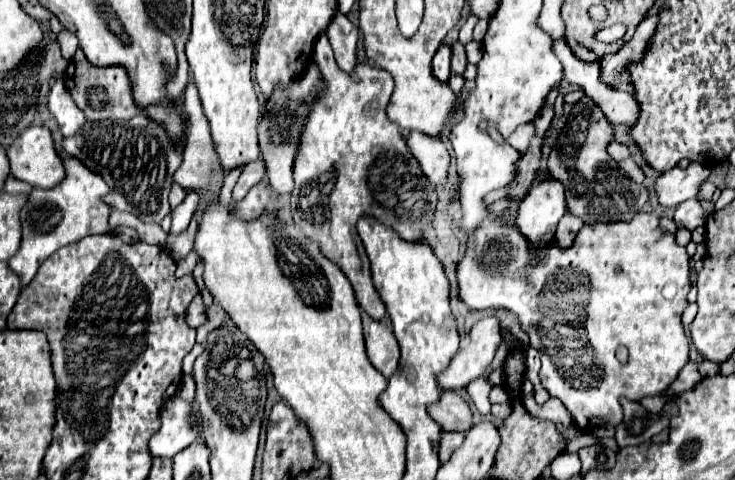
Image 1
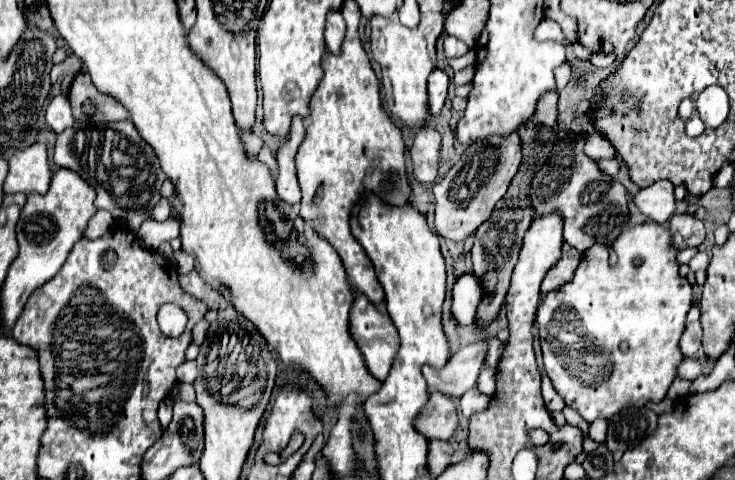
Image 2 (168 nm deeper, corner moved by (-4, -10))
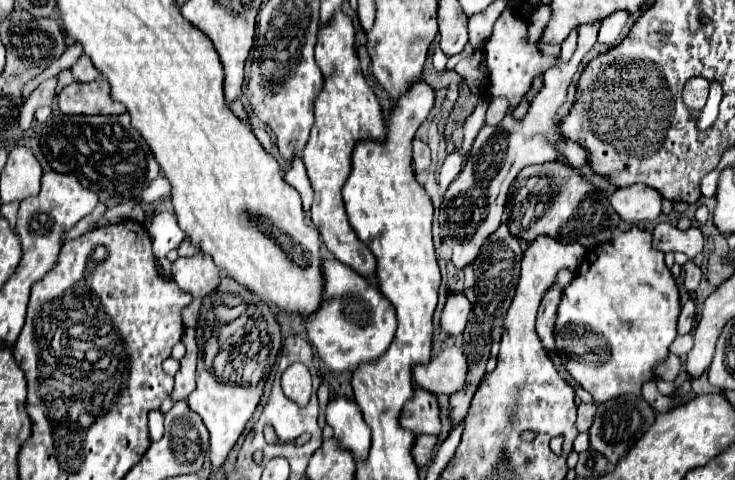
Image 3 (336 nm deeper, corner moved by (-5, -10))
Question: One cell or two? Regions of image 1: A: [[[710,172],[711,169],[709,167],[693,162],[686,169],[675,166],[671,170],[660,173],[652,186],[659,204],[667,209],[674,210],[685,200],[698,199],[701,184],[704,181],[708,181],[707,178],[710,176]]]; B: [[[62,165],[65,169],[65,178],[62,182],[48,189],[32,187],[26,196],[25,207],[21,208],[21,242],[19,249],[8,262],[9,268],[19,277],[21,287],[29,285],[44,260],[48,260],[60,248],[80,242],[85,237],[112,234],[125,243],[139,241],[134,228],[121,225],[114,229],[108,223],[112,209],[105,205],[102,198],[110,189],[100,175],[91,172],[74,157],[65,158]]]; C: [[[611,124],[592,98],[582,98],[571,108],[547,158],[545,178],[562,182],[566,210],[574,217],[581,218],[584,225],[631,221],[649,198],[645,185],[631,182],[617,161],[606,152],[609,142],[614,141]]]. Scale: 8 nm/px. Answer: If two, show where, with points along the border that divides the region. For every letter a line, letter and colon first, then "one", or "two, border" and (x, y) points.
A: one
B: one
C: one

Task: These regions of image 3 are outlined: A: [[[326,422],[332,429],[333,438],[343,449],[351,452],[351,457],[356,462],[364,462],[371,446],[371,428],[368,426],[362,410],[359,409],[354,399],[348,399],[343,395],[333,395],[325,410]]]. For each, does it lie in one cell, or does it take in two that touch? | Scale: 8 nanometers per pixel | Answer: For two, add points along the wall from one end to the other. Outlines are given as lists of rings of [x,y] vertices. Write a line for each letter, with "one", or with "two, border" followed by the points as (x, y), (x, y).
A: one

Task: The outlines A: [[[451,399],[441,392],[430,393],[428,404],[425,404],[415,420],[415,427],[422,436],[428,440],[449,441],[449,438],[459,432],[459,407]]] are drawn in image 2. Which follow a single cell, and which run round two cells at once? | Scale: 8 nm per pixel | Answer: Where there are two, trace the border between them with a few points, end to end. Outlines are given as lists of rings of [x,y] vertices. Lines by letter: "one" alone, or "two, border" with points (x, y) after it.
A: one

